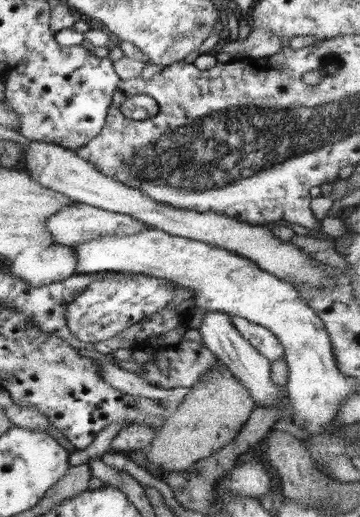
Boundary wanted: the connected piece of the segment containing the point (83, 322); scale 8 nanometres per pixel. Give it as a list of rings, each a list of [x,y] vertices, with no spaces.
[[[98,272],[103,279],[93,279],[65,309],[69,331],[85,343],[107,340],[129,326],[140,323],[146,316],[160,312],[175,298],[175,283],[143,273]]]

